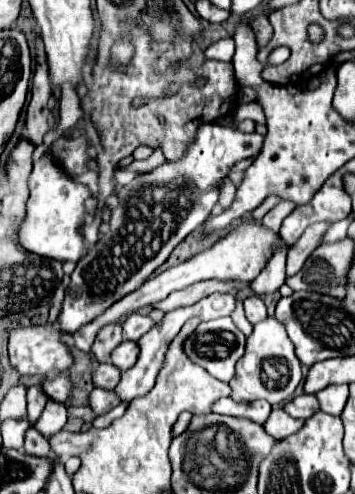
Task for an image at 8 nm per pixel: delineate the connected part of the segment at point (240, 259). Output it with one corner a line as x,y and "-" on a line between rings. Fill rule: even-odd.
243,223
239,225
235,231
231,231
227,237
223,237
221,241
217,241
211,249
207,251
201,251
197,253
195,257
191,257
189,261
185,263
179,263
175,267
169,267
167,271
155,275
155,277
149,277
139,289
135,289
133,293
125,295
123,299
119,299
117,303
113,303
105,313
101,313
97,319
93,319
91,323
79,327
79,331
75,331
71,337
75,339
75,347
79,347
81,351
89,353
91,351
91,345
95,341
95,335
99,333
101,327
121,319
123,315
127,313
133,313
145,305
153,305
161,299
165,299
171,291
177,291
177,289
185,289
197,281
205,281
205,279
219,279
219,281
253,281
261,267
265,267
265,263
269,261
269,255
273,255
277,247
277,233
263,227
263,225
257,225
257,223

